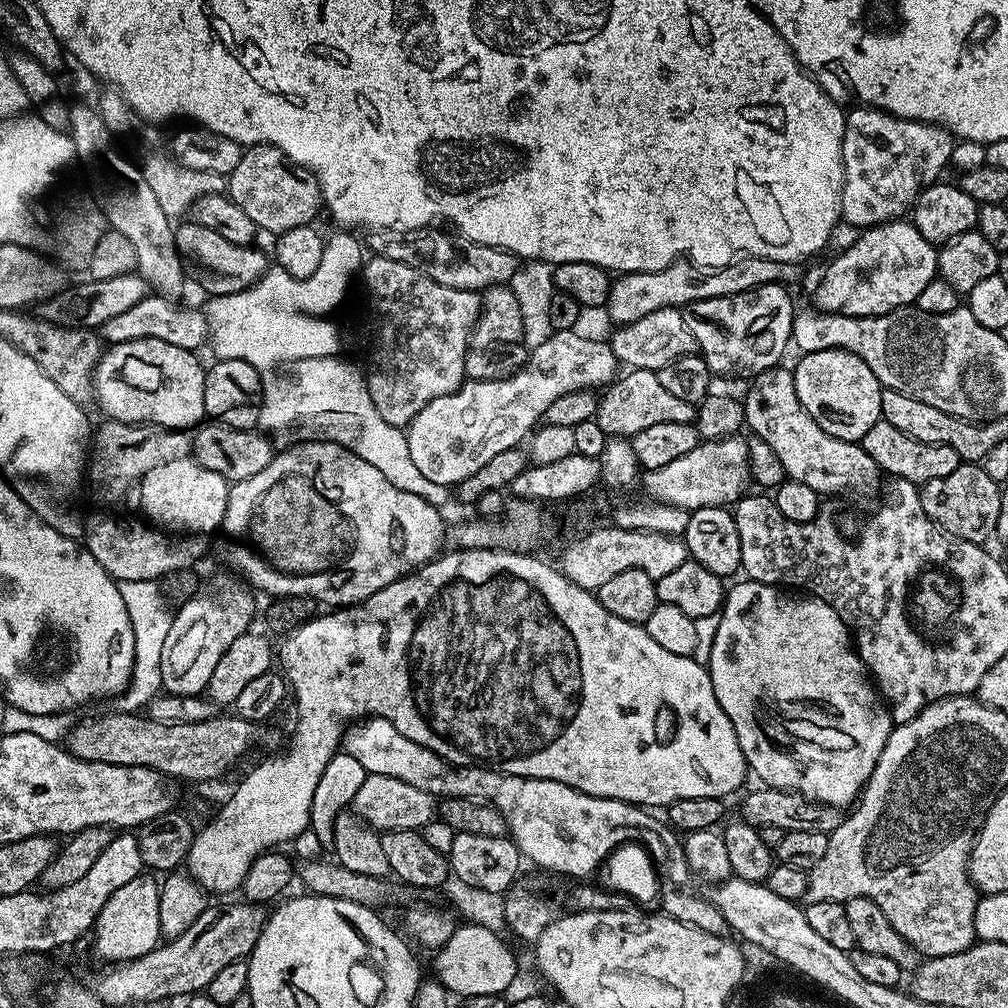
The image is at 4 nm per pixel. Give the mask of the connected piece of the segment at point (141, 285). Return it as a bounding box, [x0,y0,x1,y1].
[35,272,150,330]

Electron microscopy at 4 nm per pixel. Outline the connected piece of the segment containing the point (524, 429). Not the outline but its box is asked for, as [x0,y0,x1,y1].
[406,330,618,486]

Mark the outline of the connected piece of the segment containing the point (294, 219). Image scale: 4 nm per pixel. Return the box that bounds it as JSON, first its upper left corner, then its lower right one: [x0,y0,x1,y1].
[226,144,322,234]

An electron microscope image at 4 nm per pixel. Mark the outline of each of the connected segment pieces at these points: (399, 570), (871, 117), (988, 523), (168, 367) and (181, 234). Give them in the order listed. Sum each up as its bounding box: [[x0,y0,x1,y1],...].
[[222,440,446,606],[840,106,954,230],[918,462,1001,545],[92,338,205,430],[176,222,270,297]]

